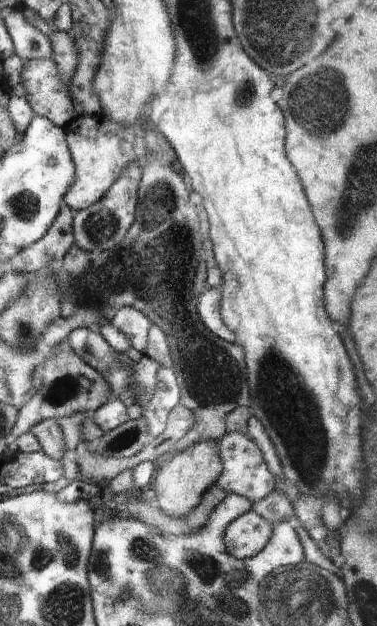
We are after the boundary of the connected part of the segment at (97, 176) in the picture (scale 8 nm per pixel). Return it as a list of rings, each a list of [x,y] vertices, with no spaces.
[[[78,115],[75,116],[66,127],[64,127],[65,139],[74,163],[74,183],[70,185],[70,189],[64,193],[64,203],[74,213],[82,209],[91,207],[94,203],[102,200],[110,185],[120,177],[120,173],[126,169],[126,165],[132,161],[138,161],[142,158],[142,149],[146,152],[144,147],[144,129],[140,125],[123,125],[111,121],[108,117],[103,115]]]

